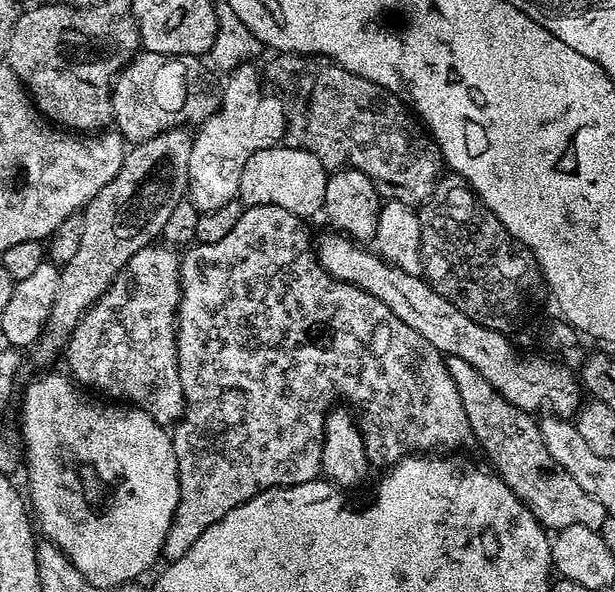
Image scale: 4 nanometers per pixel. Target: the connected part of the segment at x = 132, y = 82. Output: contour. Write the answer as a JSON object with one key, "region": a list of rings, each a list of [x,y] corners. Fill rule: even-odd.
{"region":[[[142,50],[119,72],[110,93],[110,101],[114,111],[112,120],[127,145],[143,144],[148,142],[148,138],[156,138],[162,132],[173,128],[191,126],[190,124],[200,126],[209,116],[213,116],[217,112],[220,96],[216,88],[214,92],[212,85],[202,81],[202,62],[198,58],[162,56],[160,53]]]}

